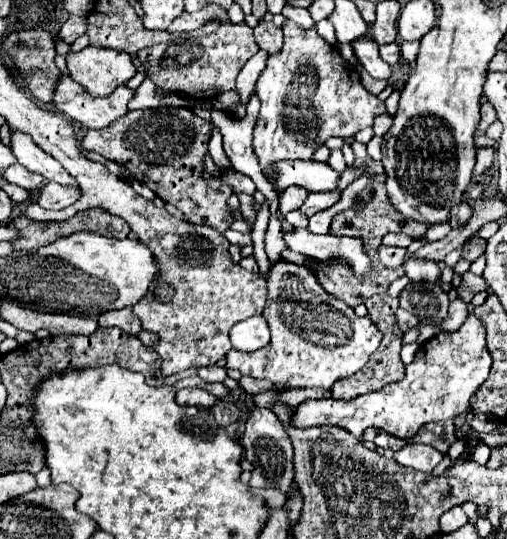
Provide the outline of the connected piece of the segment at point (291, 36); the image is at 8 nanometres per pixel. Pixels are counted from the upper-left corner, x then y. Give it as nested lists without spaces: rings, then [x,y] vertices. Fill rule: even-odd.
[[[285,19],[281,25],[283,31],[283,47],[279,53],[269,55],[267,67],[257,79],[255,93],[261,99],[261,111],[253,129],[253,151],[259,157],[259,165],[263,171],[271,169],[281,159],[309,159],[319,145],[323,145],[329,137],[353,137],[365,127],[373,127],[373,119],[385,113],[385,103],[375,95],[367,93],[359,83],[357,69],[341,57],[333,53],[333,47],[317,35],[315,27],[303,29],[291,19]]]

